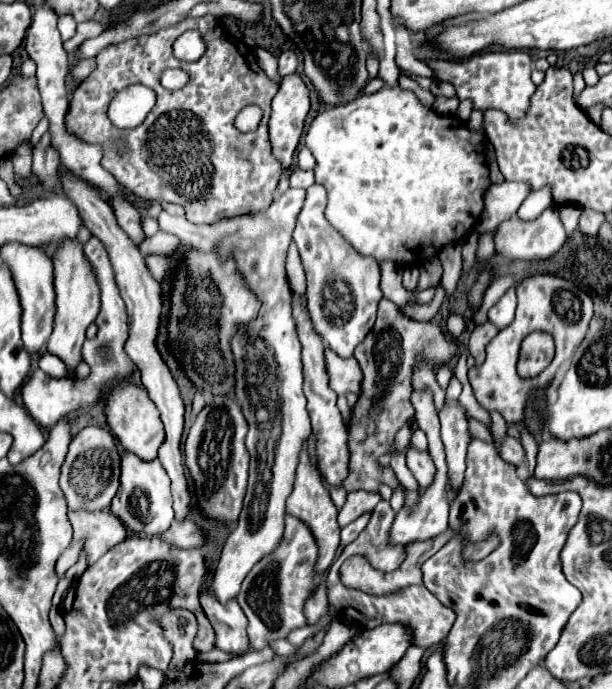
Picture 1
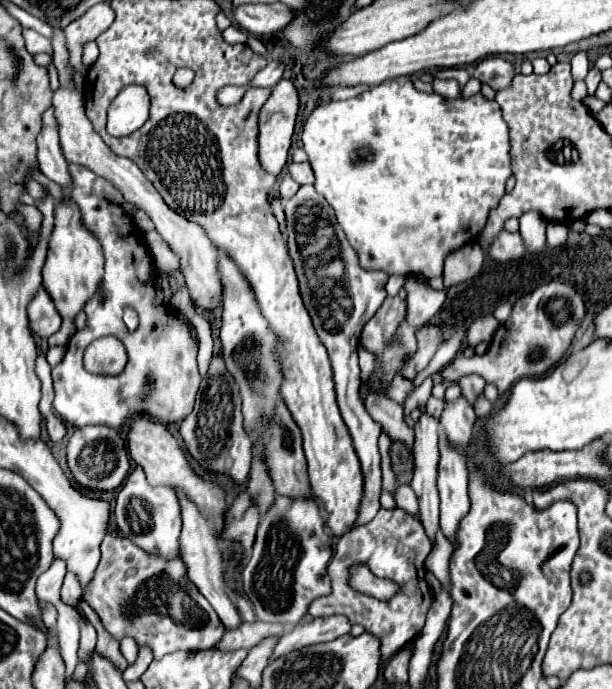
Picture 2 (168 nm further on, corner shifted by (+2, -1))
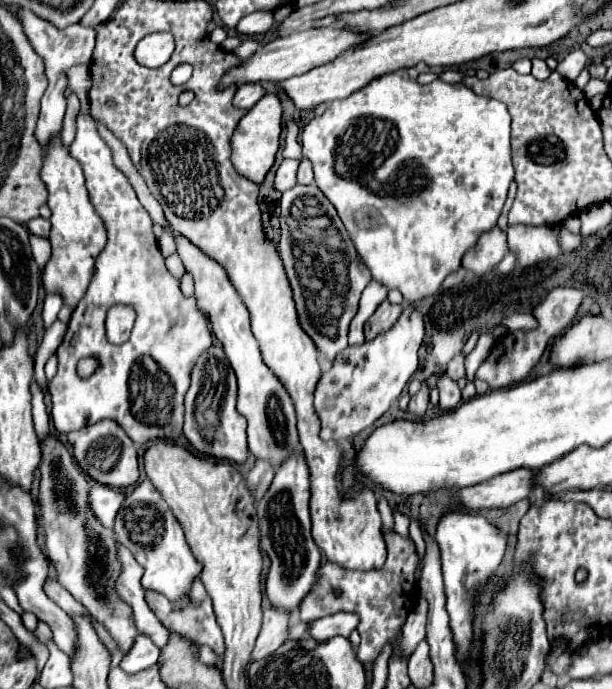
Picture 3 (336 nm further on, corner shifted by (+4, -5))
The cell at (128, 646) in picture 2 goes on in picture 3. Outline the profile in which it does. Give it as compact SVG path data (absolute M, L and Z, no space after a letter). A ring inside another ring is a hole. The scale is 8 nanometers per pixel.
M95 485L89 491L89 509L93 511L95 519L103 527L113 529L113 521L115 521L115 515L119 511L123 499L125 499L123 493L115 491L111 487L105 487L105 485Z

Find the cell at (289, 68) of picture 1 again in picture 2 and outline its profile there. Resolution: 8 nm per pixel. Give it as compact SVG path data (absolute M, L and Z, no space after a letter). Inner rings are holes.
M271 61L267 63L267 67L263 67L251 81L249 81L249 87L267 87L271 89L283 75L283 63L277 63L277 61Z

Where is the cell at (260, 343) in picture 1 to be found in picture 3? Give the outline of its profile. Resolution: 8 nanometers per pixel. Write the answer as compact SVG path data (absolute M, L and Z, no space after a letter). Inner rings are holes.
M285 159L279 169L277 169L277 177L275 177L275 189L277 191L287 191L287 189L293 189L297 185L295 181L295 173L297 173L297 165L299 161L295 159Z

